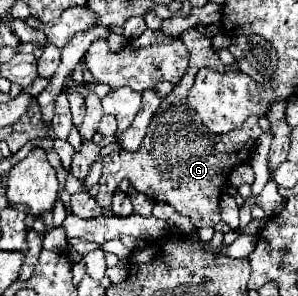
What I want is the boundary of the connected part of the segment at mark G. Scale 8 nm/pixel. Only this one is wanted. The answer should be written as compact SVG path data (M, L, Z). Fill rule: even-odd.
M195 27L181 33L181 41L189 51L189 67L183 75L183 79L175 85L175 89L161 101L157 113L153 115L147 135L143 137L137 151L117 151L103 159L103 173L101 173L101 189L95 201L107 209L111 207L113 189L119 187L121 179L129 179L133 187L153 201L163 201L175 207L177 213L187 215L191 223L201 227L217 227L221 223L219 217L219 199L229 183L229 173L239 163L245 163L251 159L255 141L261 135L259 117L251 115L241 127L225 133L225 135L213 135L209 133L201 121L197 121L197 115L187 107L185 97L193 85L193 77L201 67L209 69L225 69L219 55L215 53L211 39L199 33Z

